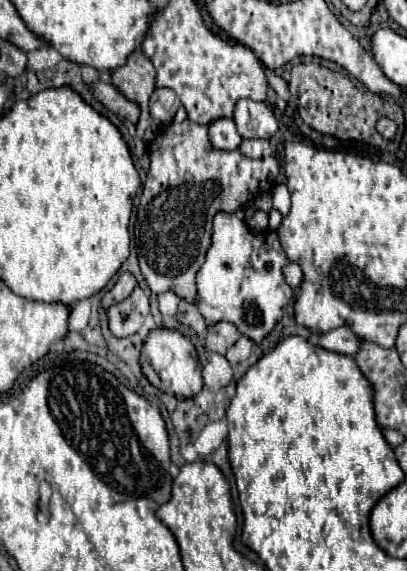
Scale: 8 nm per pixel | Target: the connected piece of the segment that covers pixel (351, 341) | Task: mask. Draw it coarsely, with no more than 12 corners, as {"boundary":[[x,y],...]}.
{"boundary":[[343,325],[319,337],[323,349],[357,355],[361,339]]}

